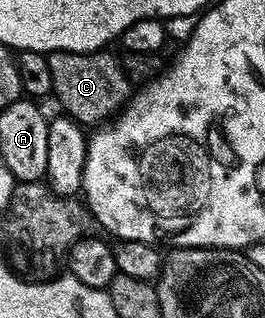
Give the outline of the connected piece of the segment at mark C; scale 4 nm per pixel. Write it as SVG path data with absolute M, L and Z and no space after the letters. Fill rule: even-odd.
M54 50L48 54L53 97L81 125L90 126L109 119L131 95L132 87L123 68L108 53L106 50L92 54Z

